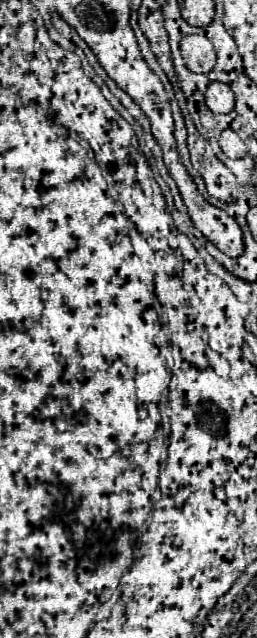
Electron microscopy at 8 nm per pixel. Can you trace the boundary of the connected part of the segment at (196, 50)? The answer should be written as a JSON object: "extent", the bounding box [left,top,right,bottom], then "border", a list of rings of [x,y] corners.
{"extent":[182,34,216,72],"border":[[[190,34],[182,40],[184,64],[192,72],[210,72],[216,64],[216,52],[212,42],[204,34]]]}

